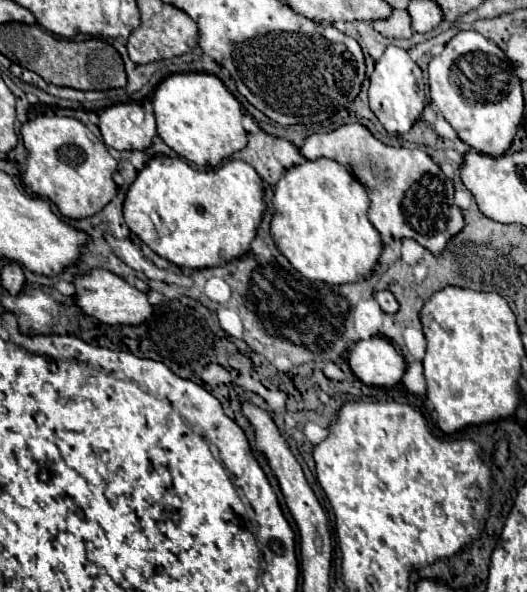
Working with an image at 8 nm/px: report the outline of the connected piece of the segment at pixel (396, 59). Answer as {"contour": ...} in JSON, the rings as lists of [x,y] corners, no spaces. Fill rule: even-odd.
{"contour":[[[389,46],[377,60],[369,78],[369,108],[389,134],[405,134],[419,120],[425,108],[425,80],[421,68],[411,60],[403,48]]]}

